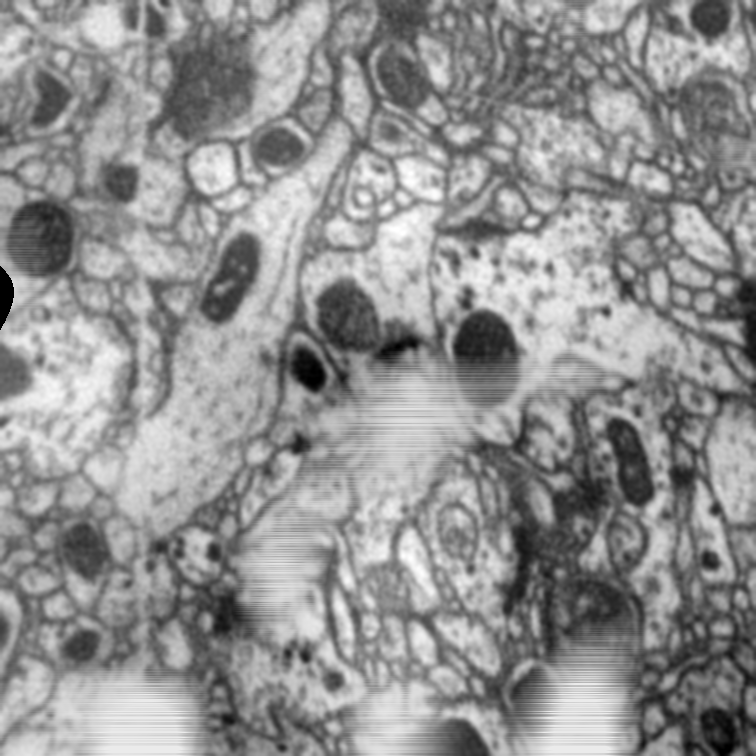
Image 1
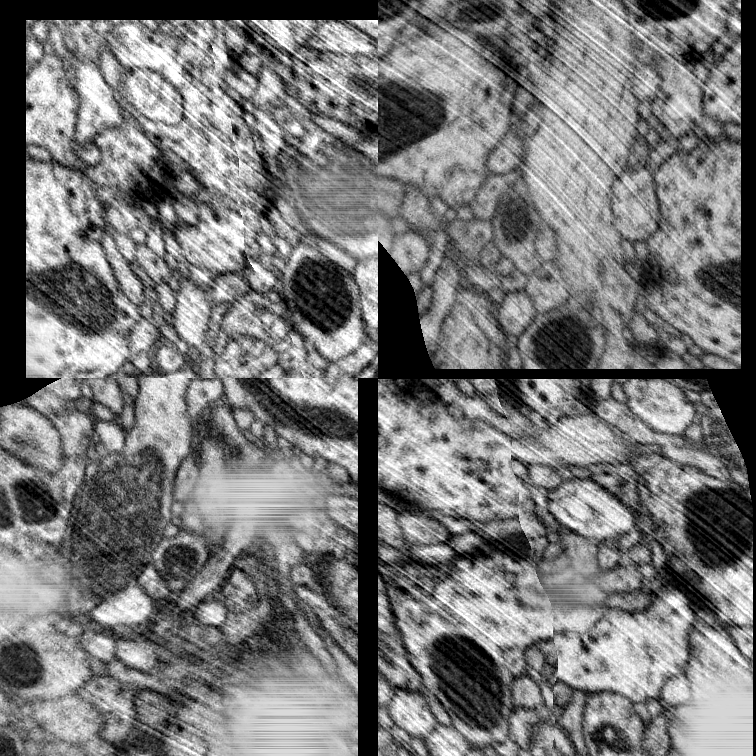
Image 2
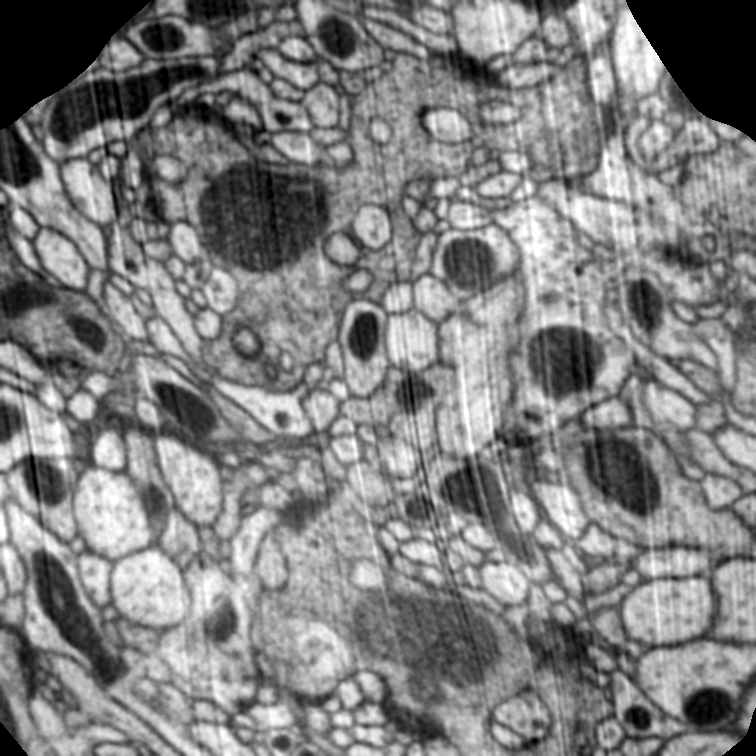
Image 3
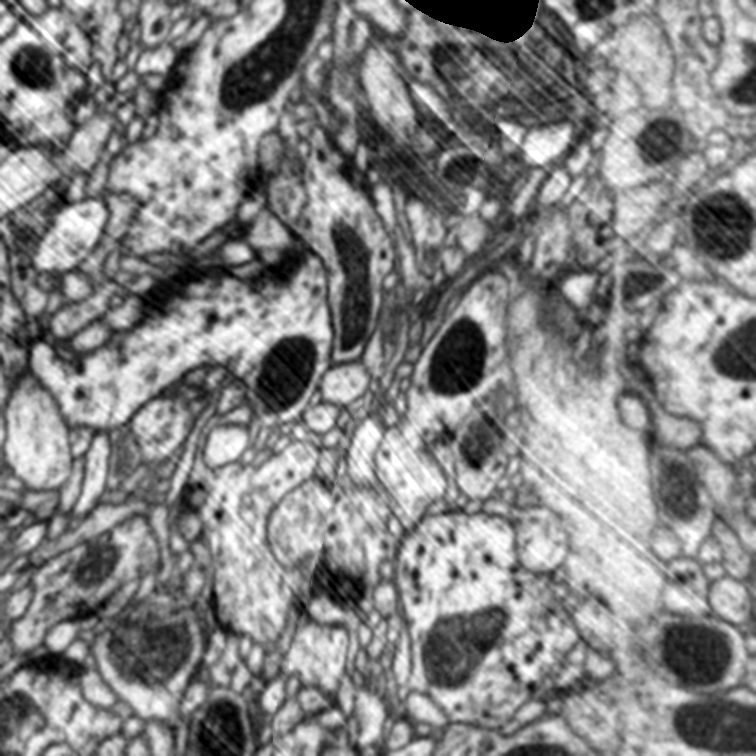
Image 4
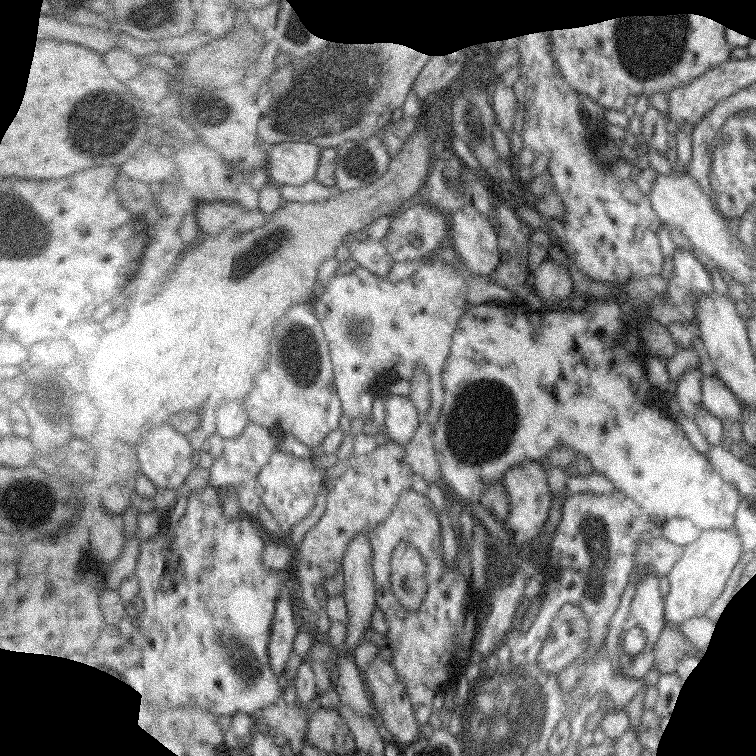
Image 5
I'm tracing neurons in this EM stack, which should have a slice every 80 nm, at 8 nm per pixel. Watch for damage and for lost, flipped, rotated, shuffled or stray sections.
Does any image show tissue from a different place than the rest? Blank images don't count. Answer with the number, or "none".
3

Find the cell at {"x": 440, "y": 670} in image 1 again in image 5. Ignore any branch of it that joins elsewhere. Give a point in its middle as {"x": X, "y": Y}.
{"x": 367, "y": 738}

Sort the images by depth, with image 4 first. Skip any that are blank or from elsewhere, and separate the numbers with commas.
4, 2, 5, 1

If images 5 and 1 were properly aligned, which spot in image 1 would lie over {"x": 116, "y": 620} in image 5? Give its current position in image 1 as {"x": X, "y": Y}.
{"x": 203, "y": 717}

